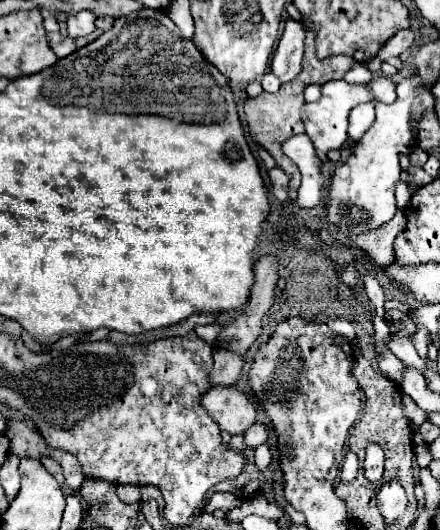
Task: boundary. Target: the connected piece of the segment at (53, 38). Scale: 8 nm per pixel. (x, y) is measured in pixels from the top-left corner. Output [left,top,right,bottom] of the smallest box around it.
[48,31,102,57]

